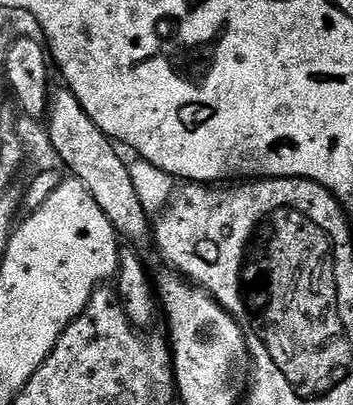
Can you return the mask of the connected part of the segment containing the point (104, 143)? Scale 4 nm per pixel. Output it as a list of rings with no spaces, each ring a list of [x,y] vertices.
[[[57,85],[51,88],[46,112],[47,123],[48,139],[52,142],[57,157],[61,159],[60,163],[70,172],[71,178],[86,185],[90,197],[98,201],[98,209],[106,213],[117,236],[135,245],[140,245],[147,235],[149,238],[150,215],[138,201],[137,191],[130,179],[129,164],[116,152],[117,144],[106,133],[102,133],[102,129],[98,129],[94,121],[90,121],[86,109],[82,109],[78,97],[74,97],[69,87]]]

